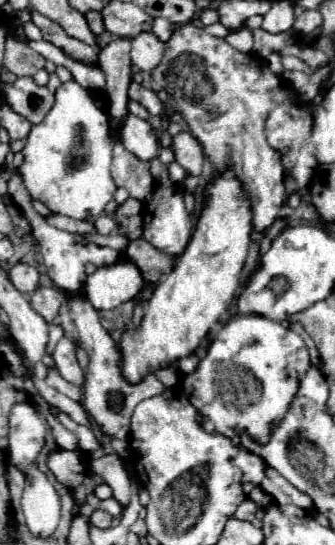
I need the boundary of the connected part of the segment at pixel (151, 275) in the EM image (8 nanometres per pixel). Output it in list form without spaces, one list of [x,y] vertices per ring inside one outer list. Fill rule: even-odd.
[[[142,237],[130,241],[124,249],[124,255],[128,255],[134,261],[134,265],[140,269],[146,283],[152,283],[152,281],[156,283],[160,279],[160,275],[164,275],[172,269],[172,259],[168,255],[160,253],[158,249],[154,249]]]

